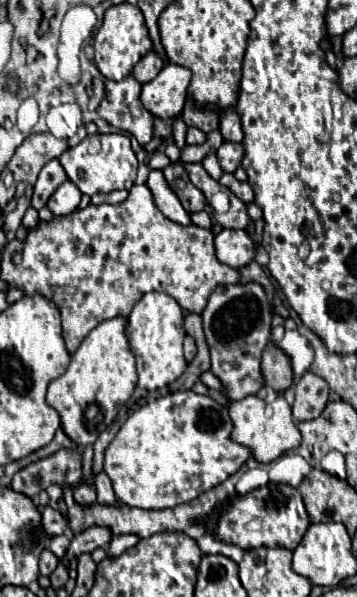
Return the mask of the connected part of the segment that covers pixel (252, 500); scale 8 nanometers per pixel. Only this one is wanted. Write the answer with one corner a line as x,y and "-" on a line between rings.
268,484
242,498
234,498
212,522
212,528
220,540
238,544
244,550
260,546
294,550
310,525
302,497
294,496
294,488
288,484

